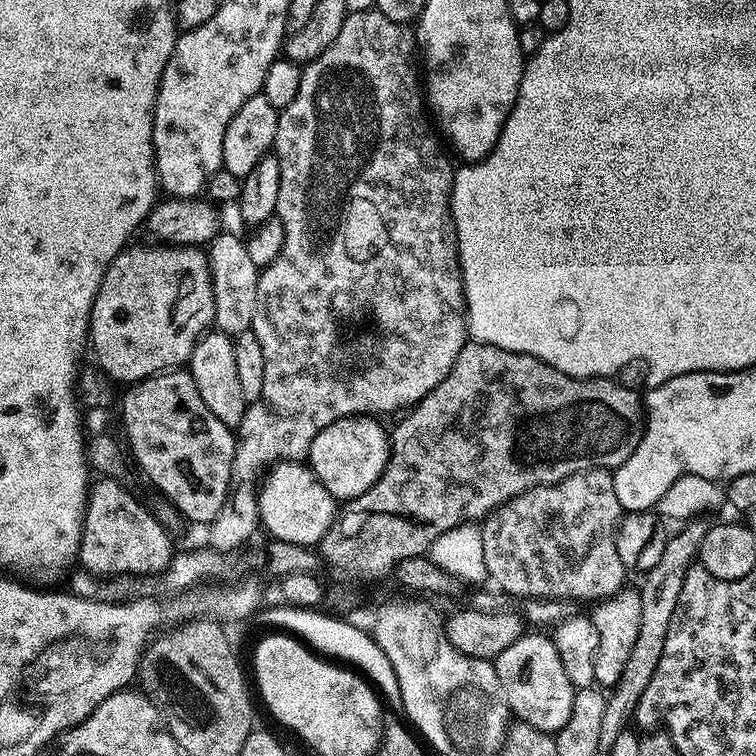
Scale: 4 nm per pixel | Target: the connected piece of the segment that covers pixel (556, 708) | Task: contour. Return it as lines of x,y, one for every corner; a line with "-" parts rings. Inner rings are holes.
532,630
532,633
521,634
502,654
495,658
496,673
506,690
508,705
512,708
512,715
521,724
529,724
540,731
555,734
562,726
566,726
566,718
570,718
570,710
574,706
574,688
566,676
565,667
562,666
562,659
555,648
555,642
551,635
539,636
539,631

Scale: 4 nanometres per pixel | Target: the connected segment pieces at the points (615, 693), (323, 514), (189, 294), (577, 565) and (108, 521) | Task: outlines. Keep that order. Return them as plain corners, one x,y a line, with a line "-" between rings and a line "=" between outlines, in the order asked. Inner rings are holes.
695,518
683,525
681,532
672,532
666,542
666,550
662,550
662,559
650,571
643,573
644,585
638,588
642,614
638,622
638,639
634,642
634,651
626,662
626,670
616,687
607,693
606,710
602,714
602,735
598,738
598,750
607,754
618,742
618,734
622,734
633,719
636,703
646,694
646,686
650,686
650,678
654,678
654,670
658,670
658,658
662,658
662,646
666,646
666,634
670,634
670,618
674,618
674,610
678,606
678,594
682,594
682,582
686,582
686,574
697,563
702,546
702,538
706,538
710,524
704,518
=
281,460
267,469
266,475
259,481
256,502
263,531
268,531
273,541
291,544
319,545
338,515
336,497
322,486
307,463
295,460
=
132,246
118,253
114,262
110,262
104,271
102,286
98,286
98,294
92,303
90,348
96,351
95,363
108,380
121,380
124,386
187,365
191,361
194,346
213,327
216,319
212,272
208,269
207,255
196,246
148,247
152,248
=
595,468
570,474
557,484
531,488
506,501
483,521
482,554
486,554
488,580
504,592
519,598
538,600
592,600
599,602
616,595
625,587
626,569
618,558
616,529
620,527
622,509
614,490
614,475
609,469
=
100,478
100,481
93,483
88,489
88,503
84,505
84,525
82,526
82,538
80,539
80,550
78,553
78,560
81,564
83,571
92,572
96,576
126,576
126,570
130,570
130,576
132,576
132,570
136,568
142,568
142,544
136,542
136,528
132,528
132,518
124,512
124,493
126,490
120,485
121,481
116,478

